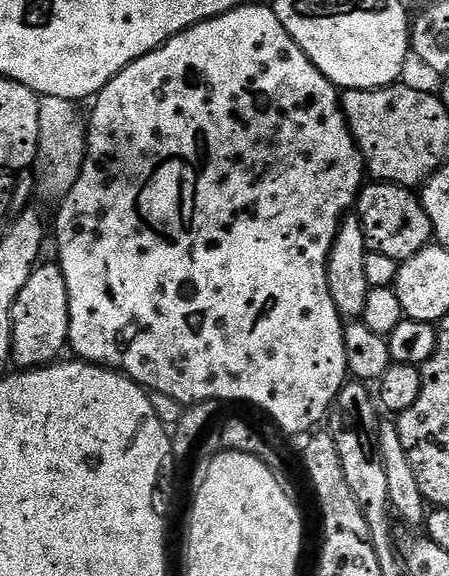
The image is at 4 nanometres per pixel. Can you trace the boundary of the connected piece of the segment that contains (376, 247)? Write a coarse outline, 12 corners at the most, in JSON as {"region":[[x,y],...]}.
{"region":[[368,183],[358,216],[368,252],[398,263],[433,240],[411,188]]}

